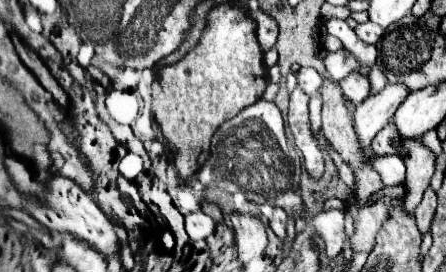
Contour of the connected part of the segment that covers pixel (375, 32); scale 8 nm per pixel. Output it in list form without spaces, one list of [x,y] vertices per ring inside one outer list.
[[[367,21],[364,24],[358,24],[354,31],[356,35],[367,44],[375,44],[383,36],[384,30],[371,21]]]

